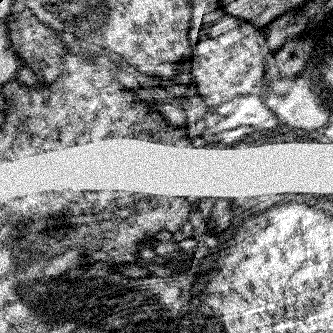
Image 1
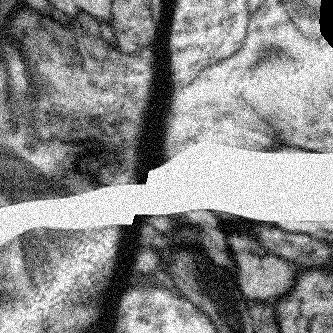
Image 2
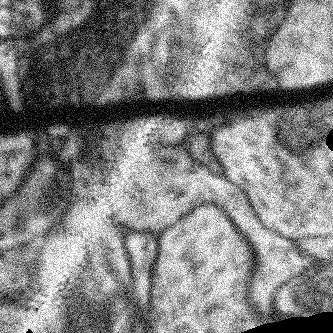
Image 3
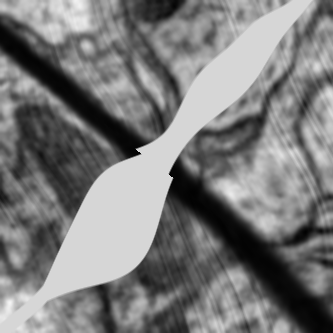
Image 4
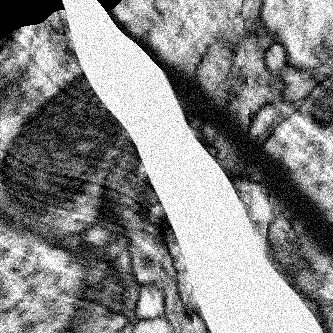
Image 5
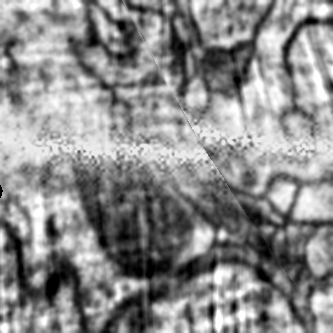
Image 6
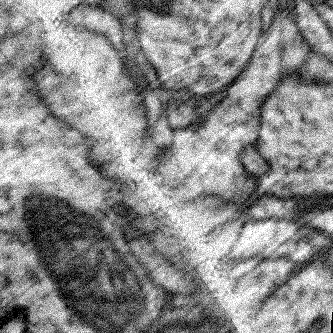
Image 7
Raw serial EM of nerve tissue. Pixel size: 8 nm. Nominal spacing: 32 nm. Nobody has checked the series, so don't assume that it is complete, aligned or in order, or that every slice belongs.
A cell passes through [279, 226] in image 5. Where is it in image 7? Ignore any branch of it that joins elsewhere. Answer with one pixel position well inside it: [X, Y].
[256, 164]

